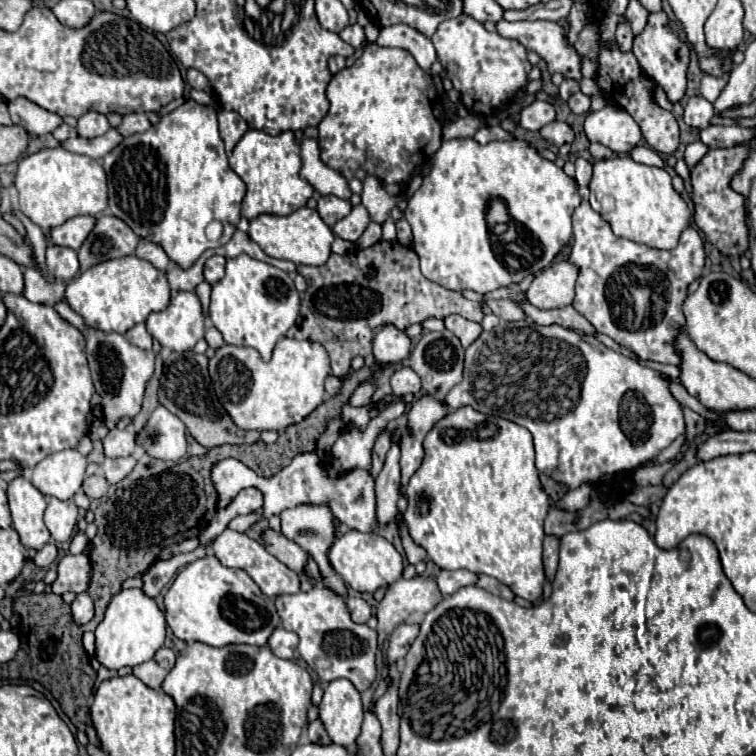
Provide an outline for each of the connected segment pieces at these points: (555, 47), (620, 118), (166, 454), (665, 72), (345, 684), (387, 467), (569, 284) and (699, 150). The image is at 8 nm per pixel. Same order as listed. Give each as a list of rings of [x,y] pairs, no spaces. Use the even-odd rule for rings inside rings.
[[[499,21],[497,33],[519,41],[527,51],[535,51],[551,67],[551,73],[561,73],[567,79],[581,79],[581,59],[567,45],[563,29],[551,21]]]
[[[605,105],[601,111],[591,111],[583,127],[591,143],[601,143],[613,153],[629,153],[641,141],[641,129],[635,119],[613,105]]]
[[[157,405],[157,409],[147,419],[143,431],[137,435],[137,445],[141,445],[145,453],[153,459],[181,459],[187,451],[185,425],[163,405]]]
[[[665,11],[649,13],[645,29],[633,41],[633,53],[639,59],[643,71],[657,81],[657,85],[667,93],[667,97],[677,103],[685,95],[687,87],[687,69],[689,69],[689,45],[669,27],[669,17]]]
[[[335,679],[327,685],[319,703],[319,717],[333,743],[351,747],[363,723],[361,693],[349,679]]]
[[[391,441],[391,449],[385,457],[381,473],[375,477],[375,495],[377,495],[377,521],[381,525],[389,523],[397,515],[397,493],[399,487],[399,443]]]
[[[559,261],[535,275],[527,299],[539,309],[561,309],[571,305],[575,297],[575,281],[579,269],[569,261]]]
[[[701,141],[687,145],[687,149],[685,149],[685,163],[687,163],[689,167],[695,167],[707,151],[709,151],[709,147],[707,147],[705,143],[701,143]]]

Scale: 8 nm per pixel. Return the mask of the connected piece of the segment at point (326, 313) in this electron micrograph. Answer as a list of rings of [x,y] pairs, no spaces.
[[[379,241],[369,249],[363,249],[359,253],[347,253],[347,255],[331,255],[329,261],[321,267],[307,267],[299,265],[297,271],[307,279],[307,291],[303,293],[303,307],[297,323],[289,329],[289,337],[293,339],[309,339],[319,341],[329,353],[331,359],[331,375],[345,379],[351,373],[351,359],[361,355],[367,357],[371,353],[371,341],[379,329],[385,325],[395,325],[399,329],[407,329],[413,323],[423,323],[429,317],[445,319],[451,313],[463,315],[465,319],[481,323],[483,319],[483,303],[481,301],[469,301],[459,291],[449,291],[445,287],[439,287],[437,283],[431,283],[423,277],[419,271],[419,259],[411,247],[403,247],[399,241]]]

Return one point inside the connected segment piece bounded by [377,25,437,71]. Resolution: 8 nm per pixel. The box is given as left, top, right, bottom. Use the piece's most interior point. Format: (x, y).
(403, 36)

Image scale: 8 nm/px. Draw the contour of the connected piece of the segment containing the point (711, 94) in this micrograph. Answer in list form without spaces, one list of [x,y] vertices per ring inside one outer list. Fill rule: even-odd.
[[[729,71],[715,77],[715,75],[705,75],[703,81],[701,81],[701,95],[707,99],[707,101],[715,101],[719,97],[719,93],[723,91],[723,87],[727,85],[729,81]]]

